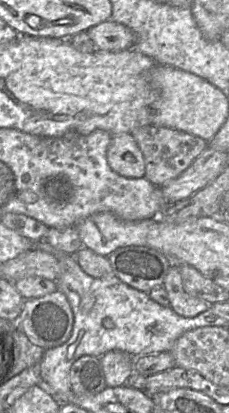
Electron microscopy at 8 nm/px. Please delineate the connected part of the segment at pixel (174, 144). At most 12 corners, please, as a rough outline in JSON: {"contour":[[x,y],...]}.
{"contour":[[146,125],[131,135],[145,178],[180,176],[208,146],[201,137]]}

